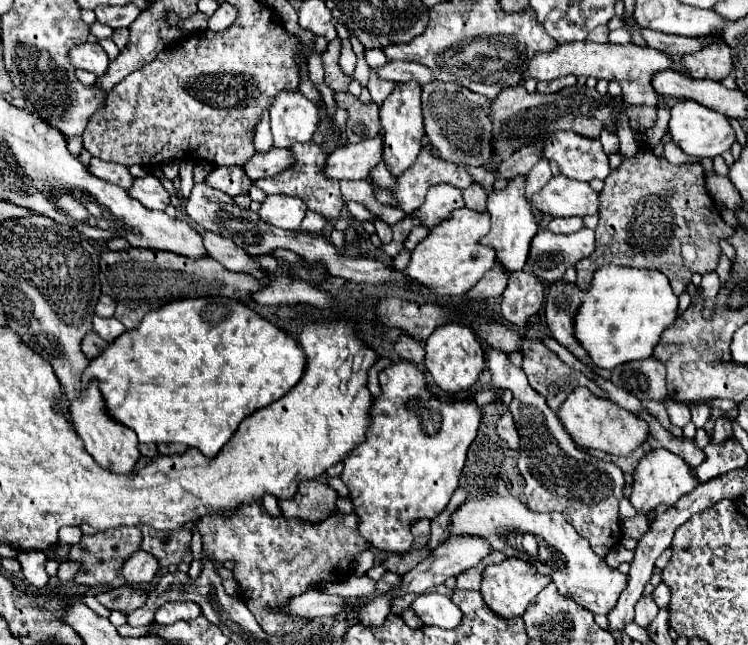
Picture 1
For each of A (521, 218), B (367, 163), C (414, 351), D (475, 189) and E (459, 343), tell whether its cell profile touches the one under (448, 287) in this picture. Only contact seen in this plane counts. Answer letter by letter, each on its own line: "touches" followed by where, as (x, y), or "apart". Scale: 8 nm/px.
A: touches (487, 234)
B: apart
C: apart
D: touches (475, 210)
E: apart

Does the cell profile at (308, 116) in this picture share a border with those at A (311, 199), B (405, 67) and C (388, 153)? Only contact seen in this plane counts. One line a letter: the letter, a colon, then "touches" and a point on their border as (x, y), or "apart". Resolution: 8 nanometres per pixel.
A: touches (301, 143)
B: apart
C: apart

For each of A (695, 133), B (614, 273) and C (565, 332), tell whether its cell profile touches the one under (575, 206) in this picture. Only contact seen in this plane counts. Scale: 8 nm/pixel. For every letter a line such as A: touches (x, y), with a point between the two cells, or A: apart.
A: apart
B: apart
C: apart

